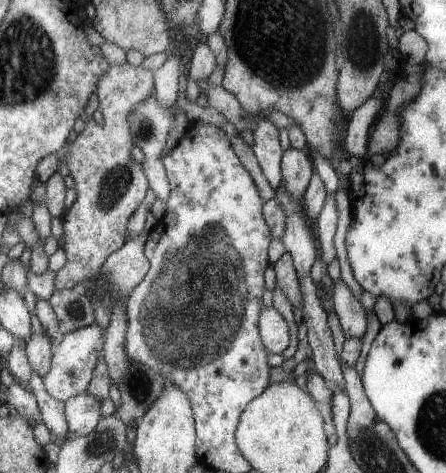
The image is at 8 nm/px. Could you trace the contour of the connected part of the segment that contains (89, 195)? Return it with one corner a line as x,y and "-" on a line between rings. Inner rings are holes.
127,62
120,65
110,65
109,70
98,81
97,100
95,108
102,114
103,126
99,126
88,118
83,131
76,137
72,144
64,144
55,153
49,154
38,166
38,178
47,180
50,173
56,170
56,164
59,161
65,161
70,175
74,180
75,198
71,207
62,214
62,237
64,243
62,249
66,256
66,263
55,272
54,290
75,289
80,282
92,278
99,272
103,261
115,252
126,240
126,224
131,213
141,204
143,194
147,190
147,180
140,164
135,163
129,157
129,151
134,146
132,135
129,134
129,125
126,121
128,112
135,108
142,100
148,97
153,88
153,72
144,70
141,66
131,66

